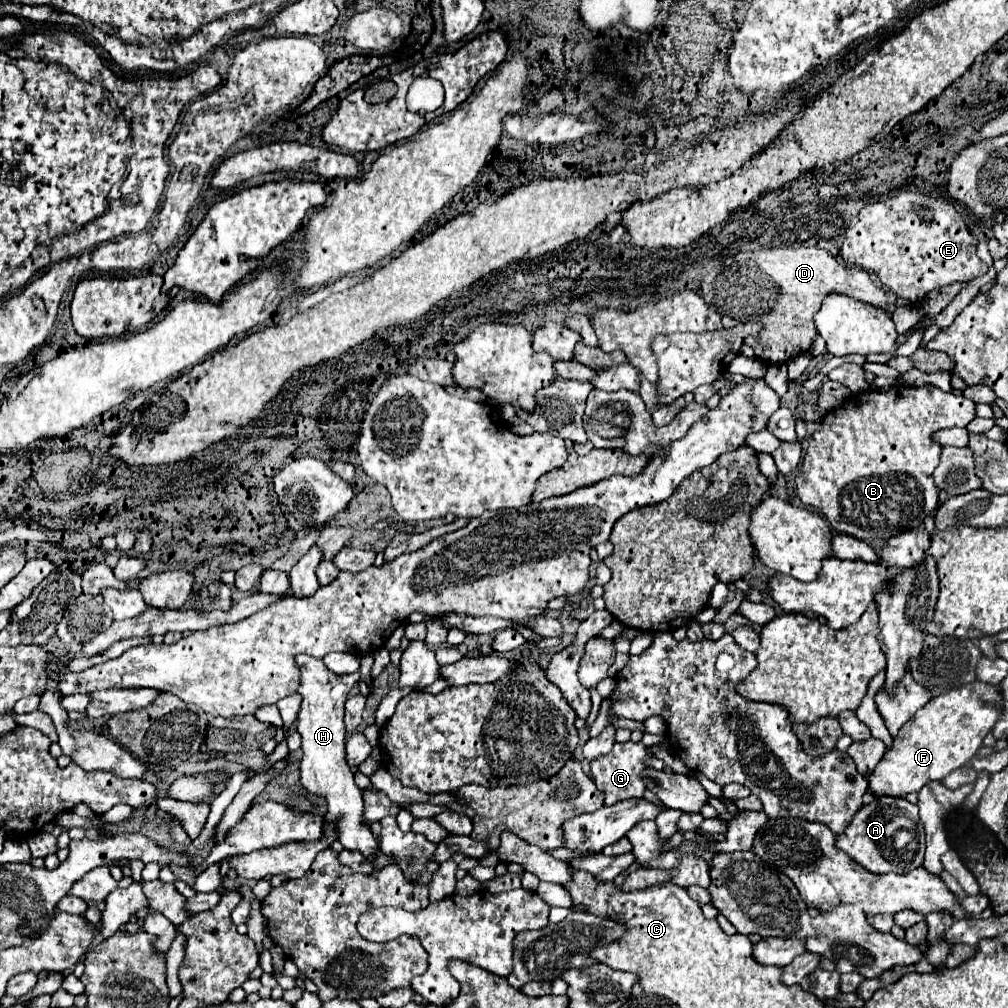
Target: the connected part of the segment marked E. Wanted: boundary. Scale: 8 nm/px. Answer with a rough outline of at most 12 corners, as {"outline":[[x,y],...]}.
{"outline":[[900,189],[852,217],[846,263],[898,297],[982,275],[952,203]]}

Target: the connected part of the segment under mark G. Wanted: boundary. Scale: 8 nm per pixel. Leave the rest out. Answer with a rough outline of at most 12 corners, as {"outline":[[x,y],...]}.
{"outline":[[614,743],[590,763],[604,805],[644,797],[644,743]]}

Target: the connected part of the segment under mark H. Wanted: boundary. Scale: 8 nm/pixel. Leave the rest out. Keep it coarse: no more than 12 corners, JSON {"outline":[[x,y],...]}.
{"outline":[[373,654],[342,677],[298,655],[300,783],[326,801],[344,849],[374,863],[380,835],[344,757],[344,701]]}

